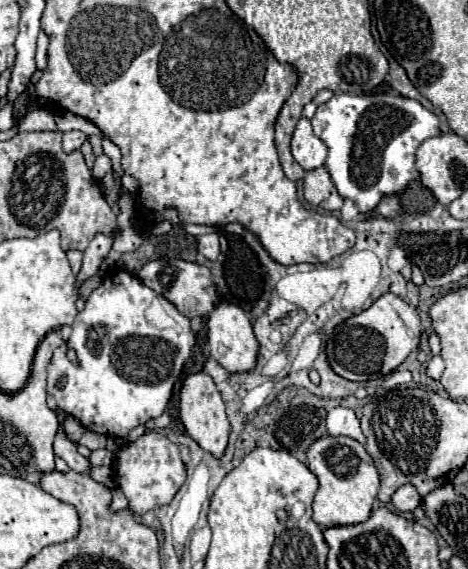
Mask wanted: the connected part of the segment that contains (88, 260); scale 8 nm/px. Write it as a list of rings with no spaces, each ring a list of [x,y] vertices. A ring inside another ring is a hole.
[[[98,235],[98,237],[92,239],[92,243],[88,245],[88,249],[84,251],[82,269],[80,269],[80,273],[76,275],[76,291],[82,287],[82,283],[86,283],[92,275],[98,273],[102,259],[110,253],[112,241],[114,241],[114,239],[112,239],[112,237],[106,237],[106,235]]]

